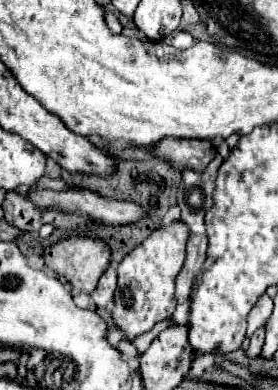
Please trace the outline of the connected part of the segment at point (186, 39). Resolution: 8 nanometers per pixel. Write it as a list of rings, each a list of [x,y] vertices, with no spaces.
[[[178,31],[172,39],[170,39],[170,45],[176,47],[176,49],[188,49],[194,45],[194,37],[188,33],[188,31]]]

